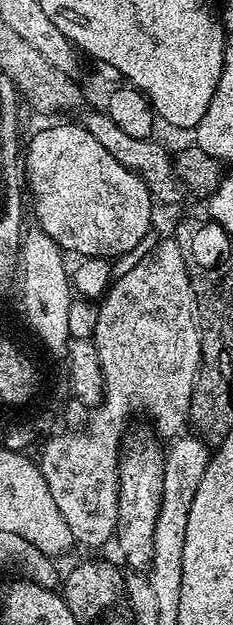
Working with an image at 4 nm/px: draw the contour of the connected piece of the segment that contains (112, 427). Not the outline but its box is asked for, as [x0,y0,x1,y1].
[38,238,201,548]

